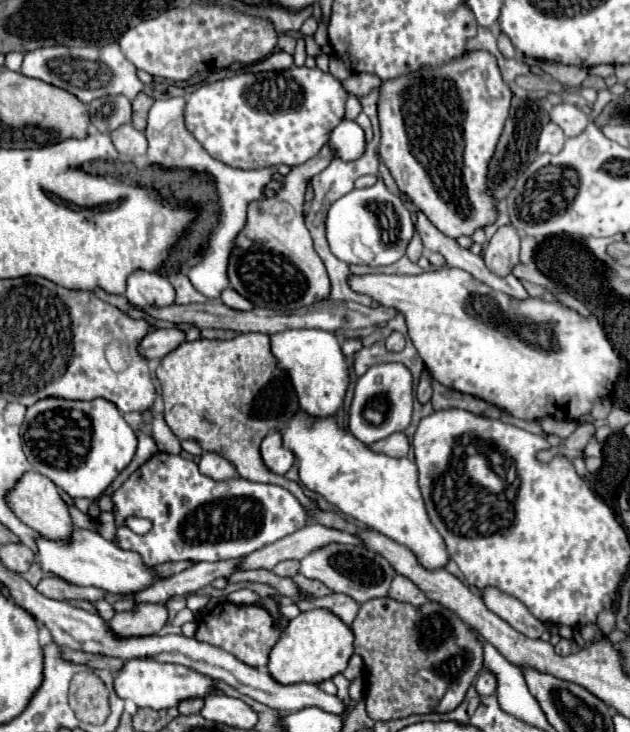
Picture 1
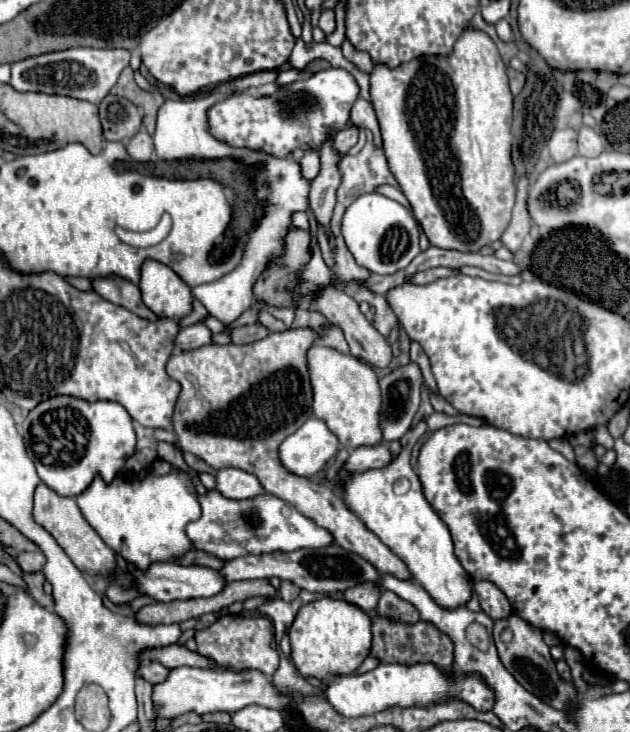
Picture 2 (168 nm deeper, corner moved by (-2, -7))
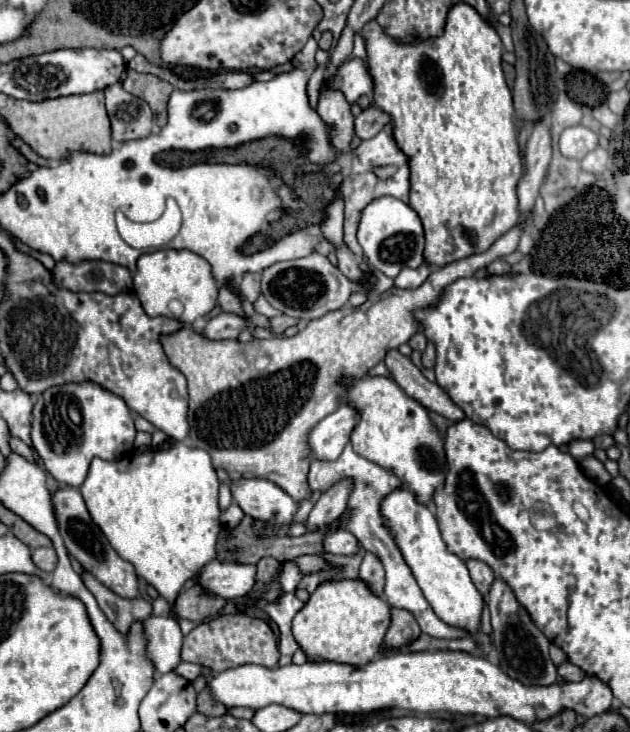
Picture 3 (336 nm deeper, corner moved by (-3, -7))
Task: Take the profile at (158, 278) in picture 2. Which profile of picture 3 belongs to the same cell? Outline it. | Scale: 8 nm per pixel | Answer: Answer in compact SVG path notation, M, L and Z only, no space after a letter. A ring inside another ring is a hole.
M161 249L153 253L143 253L137 259L137 269L133 271L133 291L137 293L139 301L147 315L165 315L171 317L169 301L177 299L183 303L185 311L181 315L183 323L193 323L197 317L207 315L217 305L219 285L211 273L211 265L191 251L175 251L175 249Z

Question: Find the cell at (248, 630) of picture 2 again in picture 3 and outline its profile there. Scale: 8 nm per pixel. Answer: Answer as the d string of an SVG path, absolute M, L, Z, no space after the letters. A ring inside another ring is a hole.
M237 613L237 615L221 615L209 623L195 627L183 641L181 659L211 667L213 671L225 671L245 663L275 667L279 661L279 649L277 649L277 637L265 621Z

